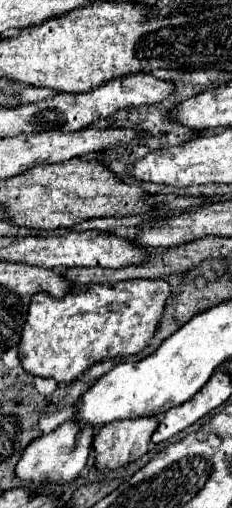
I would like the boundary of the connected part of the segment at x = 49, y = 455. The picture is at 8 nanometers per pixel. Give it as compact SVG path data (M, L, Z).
M74 420L62 422L58 428L54 428L48 434L42 434L40 438L36 438L22 454L18 466L16 466L16 474L24 480L32 480L32 482L40 482L40 480L48 480L52 484L64 484L74 480L80 470L86 466L88 462L88 454L90 454L90 444L94 440L94 428L78 428L78 424L74 424Z

